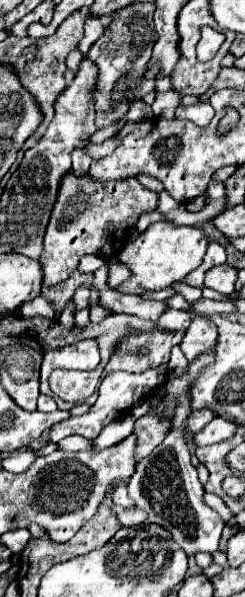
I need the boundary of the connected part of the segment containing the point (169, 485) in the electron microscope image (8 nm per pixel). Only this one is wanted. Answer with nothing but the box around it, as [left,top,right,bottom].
[127,351,227,555]

